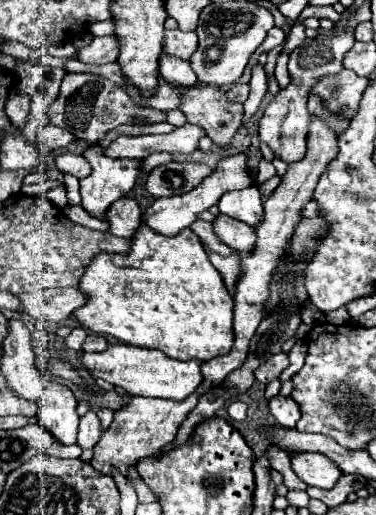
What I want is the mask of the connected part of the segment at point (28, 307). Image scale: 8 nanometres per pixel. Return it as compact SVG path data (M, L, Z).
M78 286L50 288L50 290L20 296L20 300L24 304L26 314L46 322L62 322L70 318L74 310L78 310L88 302L86 294Z

